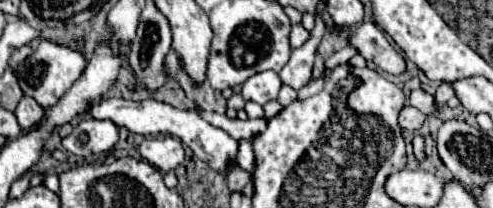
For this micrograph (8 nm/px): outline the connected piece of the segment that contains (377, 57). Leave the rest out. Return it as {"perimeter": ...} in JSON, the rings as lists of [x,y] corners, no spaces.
{"perimeter":[[[363,22],[357,26],[351,44],[359,50],[359,54],[379,66],[381,70],[387,70],[393,76],[399,76],[405,70],[403,56],[387,42],[383,30],[379,30],[373,22]]]}

